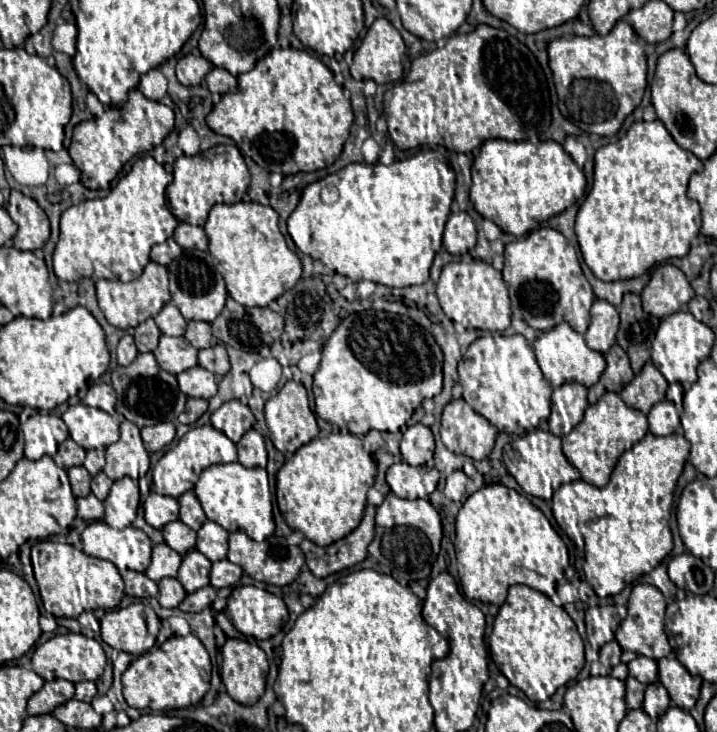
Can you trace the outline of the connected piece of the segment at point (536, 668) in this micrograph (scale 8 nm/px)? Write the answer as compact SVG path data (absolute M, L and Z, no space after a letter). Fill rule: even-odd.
M520 584L510 586L508 598L494 618L488 646L500 672L532 702L546 702L560 686L576 680L584 666L584 642L566 610L554 606L542 592Z

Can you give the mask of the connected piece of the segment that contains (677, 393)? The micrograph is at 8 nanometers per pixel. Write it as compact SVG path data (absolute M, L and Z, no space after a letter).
M679 383L669 384L666 391L666 399L672 401L678 411L683 411L683 395L684 390Z

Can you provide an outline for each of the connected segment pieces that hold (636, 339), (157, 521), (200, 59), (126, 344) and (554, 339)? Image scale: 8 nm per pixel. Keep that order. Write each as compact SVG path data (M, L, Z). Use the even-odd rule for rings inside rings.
M624 294L618 312L620 312L620 330L616 340L628 354L634 374L640 374L642 366L650 360L648 346L652 344L652 336L656 334L660 320L642 310L638 294Z
M152 492L144 502L144 518L150 526L162 530L168 522L178 520L178 500Z
M188 54L176 64L176 78L184 86L196 86L204 82L204 76L212 70L212 64L200 54Z
M126 334L118 344L118 364L128 366L128 364L132 364L132 360L136 356L138 356L138 348L134 344L134 338L130 334Z
M566 322L554 326L550 332L544 332L532 346L534 346L544 378L554 388L558 388L560 384L568 384L568 382L578 382L590 388L596 384L596 380L600 380L600 372L604 372L604 356L600 352L590 350L584 342L584 336L572 330Z

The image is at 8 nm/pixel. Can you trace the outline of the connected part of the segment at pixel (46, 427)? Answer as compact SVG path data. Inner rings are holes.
M45 411L32 414L20 427L26 438L24 456L28 460L40 460L44 455L55 455L58 446L69 436L64 421Z

